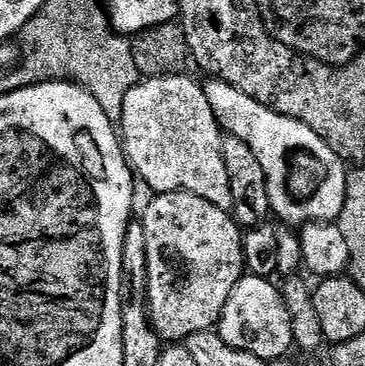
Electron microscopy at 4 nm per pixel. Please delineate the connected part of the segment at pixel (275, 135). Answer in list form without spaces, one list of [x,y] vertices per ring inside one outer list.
[[[210,78],[209,84],[204,84],[205,96],[215,117],[217,124],[220,125],[222,132],[234,135],[239,141],[243,141],[255,153],[255,161],[263,165],[263,177],[267,181],[267,193],[269,194],[269,210],[274,216],[286,219],[289,223],[296,225],[308,225],[311,223],[328,223],[332,224],[341,215],[343,201],[345,200],[345,190],[349,184],[349,175],[345,167],[346,160],[333,152],[307,125],[295,121],[286,115],[280,115],[278,111],[272,111],[270,107],[265,107],[259,101],[247,97],[239,89],[227,85],[222,79]]]

